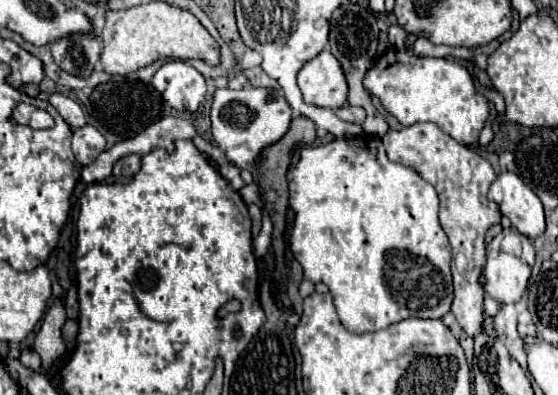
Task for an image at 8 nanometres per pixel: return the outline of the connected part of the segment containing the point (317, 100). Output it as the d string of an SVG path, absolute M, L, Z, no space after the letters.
M323 50L297 74L303 100L319 108L343 108L347 102L347 82L337 58Z

